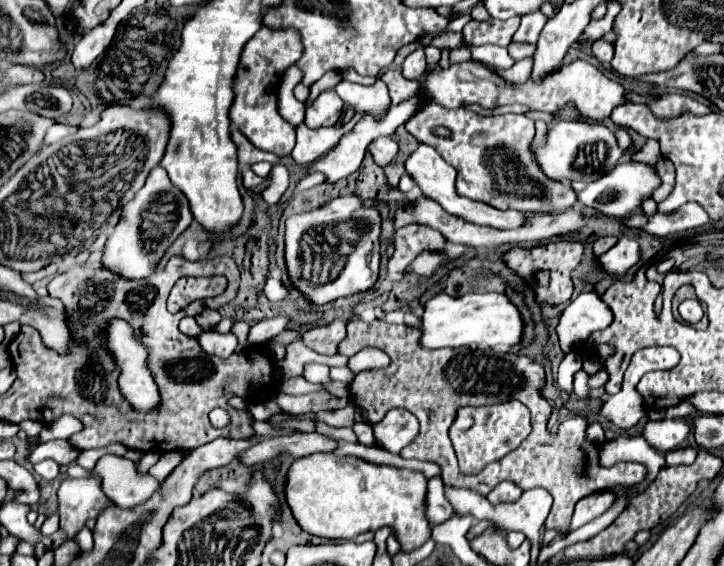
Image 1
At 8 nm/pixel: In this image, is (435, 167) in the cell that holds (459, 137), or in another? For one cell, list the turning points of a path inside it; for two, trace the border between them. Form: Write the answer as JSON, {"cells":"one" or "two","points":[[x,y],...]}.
{"cells":"two","points":[[421,143],[437,148],[442,158],[457,170],[456,188],[459,195],[491,204],[494,208],[504,209]]}

